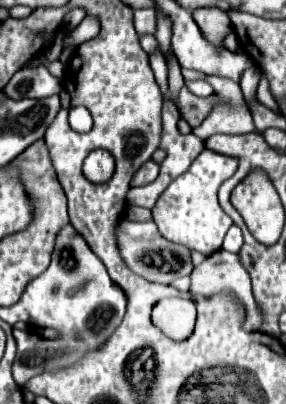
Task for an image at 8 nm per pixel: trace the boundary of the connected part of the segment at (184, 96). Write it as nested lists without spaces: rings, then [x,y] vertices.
[[[182,88],[182,90],[180,90],[178,108],[180,108],[182,118],[184,118],[192,128],[196,128],[198,124],[202,124],[204,116],[208,116],[208,112],[212,112],[212,104],[216,104],[216,94],[206,96],[206,98],[198,98],[198,96],[194,96],[192,92],[188,92],[188,88]]]

